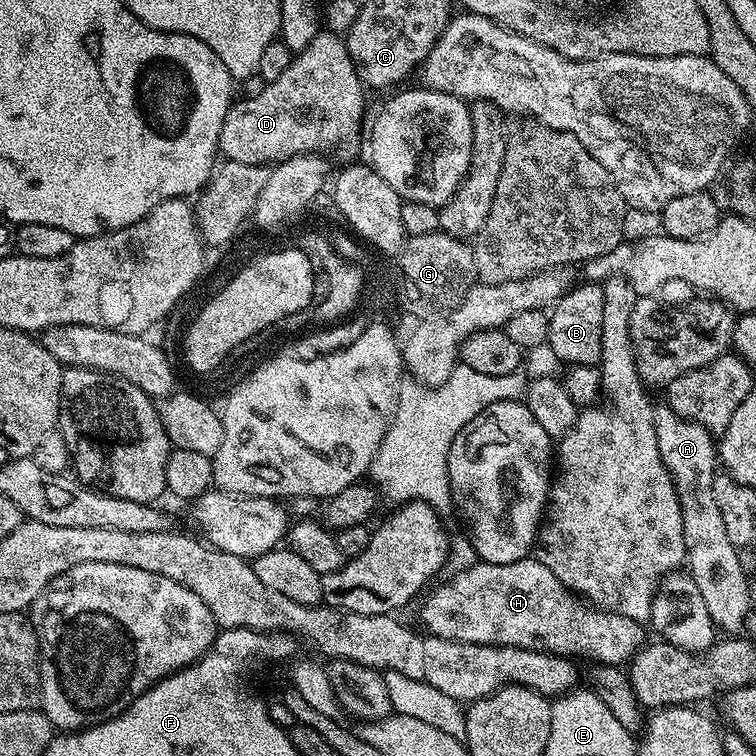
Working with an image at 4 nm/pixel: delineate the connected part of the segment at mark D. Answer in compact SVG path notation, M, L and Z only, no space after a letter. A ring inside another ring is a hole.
M320 30L305 49L293 55L286 70L274 82L265 83L261 88L261 92L254 93L249 100L237 99L229 108L220 135L224 160L272 166L307 152L323 153L323 148L333 148L340 156L352 156L359 144L361 147L360 123L364 120L366 88L356 73L356 63L348 52L347 43L337 33Z

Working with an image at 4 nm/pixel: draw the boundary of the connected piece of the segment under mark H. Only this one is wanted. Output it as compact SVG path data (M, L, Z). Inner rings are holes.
M525 558L513 564L486 564L477 562L457 571L453 580L440 584L432 593L427 593L428 601L420 608L427 635L441 636L447 640L457 640L467 644L497 644L498 646L518 646L526 650L553 652L556 656L586 656L597 664L624 666L644 647L645 625L639 620L631 620L617 612L606 612L585 602L576 593L570 592L542 561Z

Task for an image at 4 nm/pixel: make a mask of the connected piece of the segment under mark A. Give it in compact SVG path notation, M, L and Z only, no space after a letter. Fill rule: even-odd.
M667 406L657 407L654 411L654 430L658 438L658 454L662 458L662 462L666 466L666 470L672 475L672 481L676 487L678 494L678 502L682 506L682 534L686 542L686 571L689 576L694 578L694 586L698 586L702 598L706 601L706 610L710 610L710 618L716 624L717 629L724 634L740 634L745 631L748 623L748 617L753 611L752 608L752 592L748 589L748 578L744 574L744 564L740 561L742 556L741 549L734 546L734 542L730 542L730 538L726 535L726 525L722 522L722 510L718 510L718 498L714 498L714 482L718 475L718 444L714 439L713 433L707 432L702 426L698 426L698 422L690 422L686 418L682 418L678 414L674 414L674 410Z

